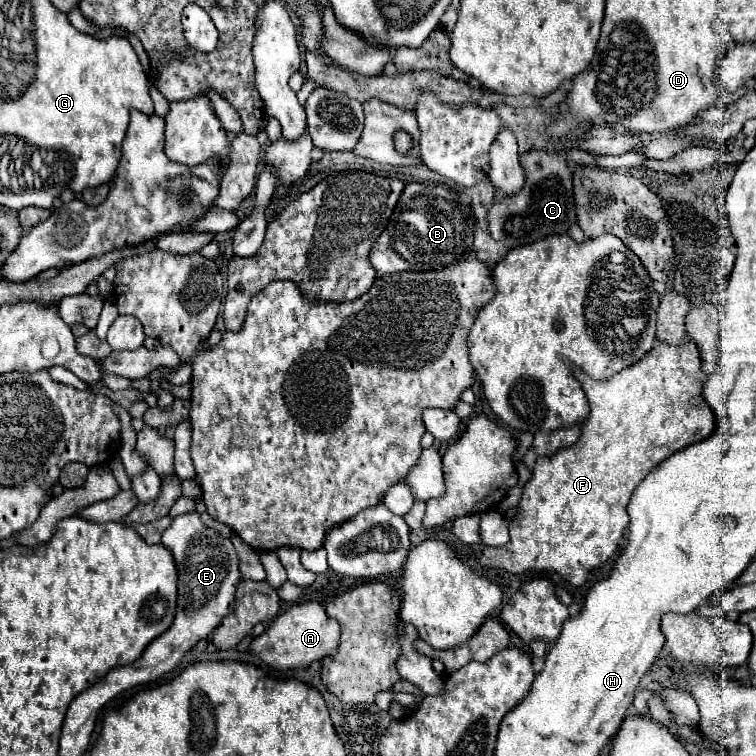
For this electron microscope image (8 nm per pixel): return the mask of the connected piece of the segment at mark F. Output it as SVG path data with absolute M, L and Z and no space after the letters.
M687 339L679 345L655 343L637 365L623 369L613 379L597 381L585 375L581 369L573 369L573 375L587 393L591 409L589 417L581 423L581 435L577 443L569 445L567 449L537 457L533 477L523 487L519 505L505 514L511 535L509 545L487 547L487 551L483 551L479 557L479 563L511 573L523 573L529 569L557 571L571 585L581 585L589 569L605 563L619 549L619 539L629 527L627 503L635 487L669 455L707 439L715 431L715 415L701 395L707 375L701 371L699 355L697 343Z

